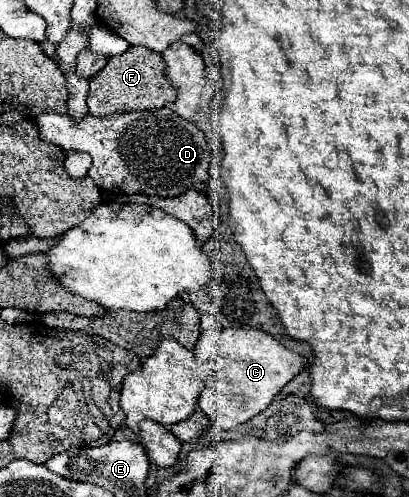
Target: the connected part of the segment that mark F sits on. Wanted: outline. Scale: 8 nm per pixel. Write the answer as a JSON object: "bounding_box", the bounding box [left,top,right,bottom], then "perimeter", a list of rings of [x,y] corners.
{"bounding_box":[88,47,176,115],"perimeter":[[[128,47],[122,55],[114,55],[108,59],[106,67],[98,71],[90,79],[88,89],[88,109],[92,115],[112,115],[122,111],[138,111],[138,109],[160,109],[168,103],[176,101],[176,89],[168,83],[164,75],[164,57],[162,53],[154,53],[146,47]]]}

